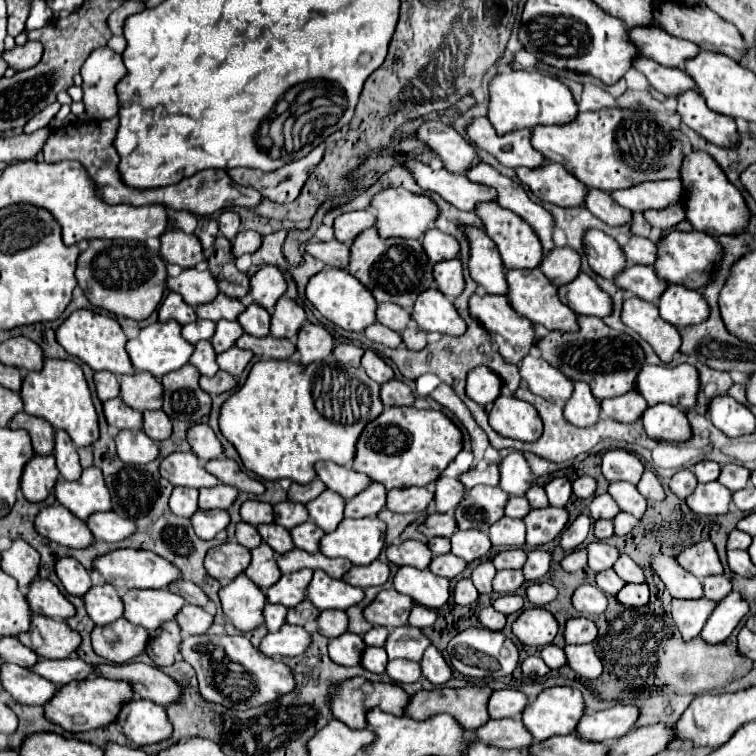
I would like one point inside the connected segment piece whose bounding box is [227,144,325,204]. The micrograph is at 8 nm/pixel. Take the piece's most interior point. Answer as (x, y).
(283, 185)

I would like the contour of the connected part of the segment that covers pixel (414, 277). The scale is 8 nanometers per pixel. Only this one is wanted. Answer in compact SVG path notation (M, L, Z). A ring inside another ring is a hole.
M367 228L351 244L351 264L349 272L361 280L377 302L393 302L401 308L413 310L417 296L429 288L437 288L433 278L433 264L427 258L421 240L407 238L381 238L377 228Z

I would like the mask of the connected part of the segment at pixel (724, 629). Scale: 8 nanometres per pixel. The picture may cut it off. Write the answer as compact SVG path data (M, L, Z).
M731 592L725 600L721 600L707 620L701 638L709 644L719 644L731 636L737 624L749 614L749 604L743 600L739 592Z

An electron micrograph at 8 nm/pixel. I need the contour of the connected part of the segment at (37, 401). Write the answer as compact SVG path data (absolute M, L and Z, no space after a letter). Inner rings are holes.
M47 358L41 372L27 372L21 388L21 398L29 416L43 418L51 422L53 428L65 430L79 448L91 446L99 440L99 416L95 412L87 380L75 362Z

